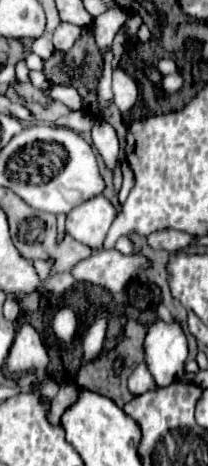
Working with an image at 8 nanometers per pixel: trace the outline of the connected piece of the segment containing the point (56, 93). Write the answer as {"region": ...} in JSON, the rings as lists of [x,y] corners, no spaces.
{"region":[[[54,86],[52,90],[46,90],[46,94],[48,94],[50,98],[54,98],[54,100],[64,102],[72,112],[78,112],[78,110],[82,110],[82,106],[84,106],[82,96],[80,96],[78,90],[72,88],[72,86]]]}

